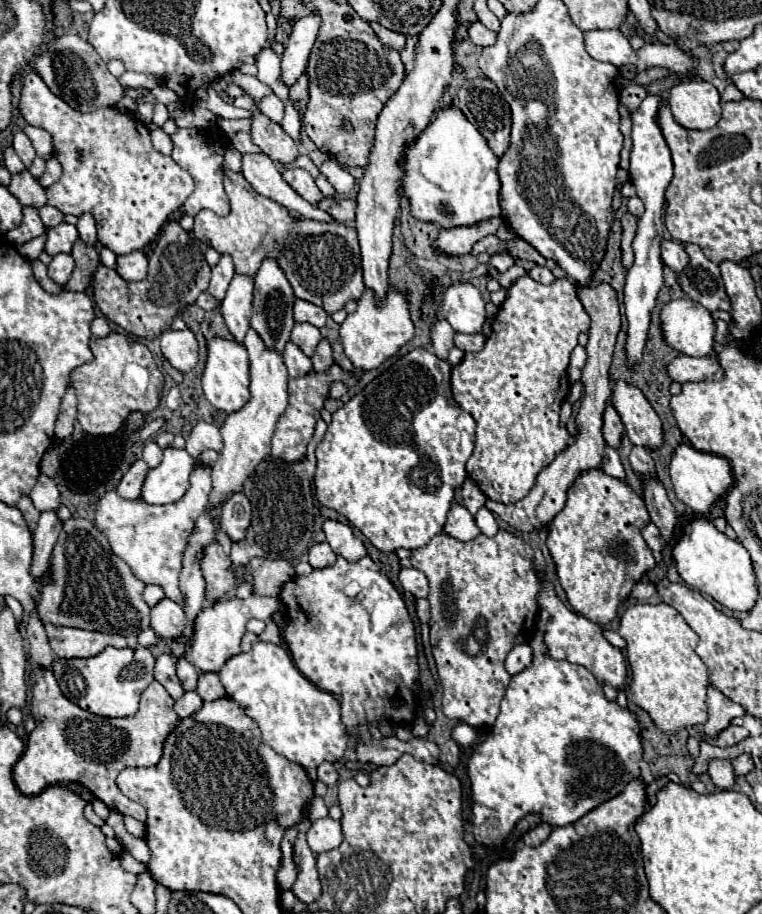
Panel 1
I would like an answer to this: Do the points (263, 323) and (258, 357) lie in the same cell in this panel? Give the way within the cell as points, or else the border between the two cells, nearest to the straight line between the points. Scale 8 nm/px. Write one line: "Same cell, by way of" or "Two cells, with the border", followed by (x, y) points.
Two cells, with the border (250, 327), (257, 331), (257, 334), (263, 338), (263, 342), (269, 348), (282, 353)

